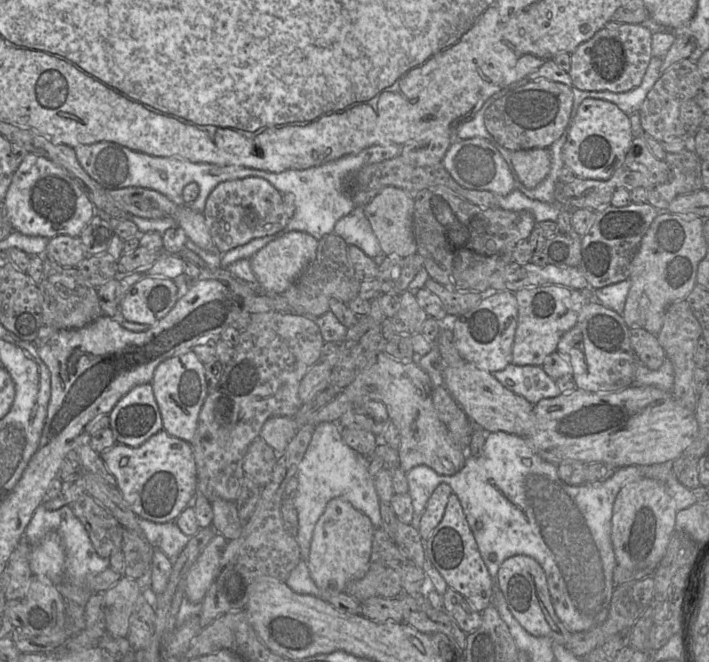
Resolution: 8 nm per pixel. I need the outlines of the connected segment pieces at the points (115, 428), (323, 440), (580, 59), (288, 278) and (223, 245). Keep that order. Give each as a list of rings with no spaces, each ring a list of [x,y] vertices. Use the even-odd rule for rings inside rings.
[[[149,383],[131,389],[108,417],[116,442],[129,447],[140,446],[163,430],[160,410]]]
[[[322,422],[316,425],[311,441],[301,460],[296,474],[298,488],[293,504],[298,515],[298,532],[295,539],[300,547],[301,558],[307,561],[310,554],[311,539],[315,525],[323,514],[327,504],[334,498],[342,498],[351,503],[356,509],[368,516],[376,528],[382,528],[381,501],[377,494],[373,478],[368,471],[369,460],[366,461],[361,454],[355,452],[345,444],[341,437],[341,429],[337,422]]]
[[[608,22],[571,54],[568,72],[573,86],[584,91],[622,93],[638,87],[652,58],[652,33],[642,24]]]
[[[290,231],[269,242],[249,260],[259,287],[267,294],[283,294],[315,257],[318,240],[302,231]]]
[[[246,177],[219,183],[209,194],[203,215],[215,245],[223,254],[249,241],[283,231],[289,218],[284,211],[282,193],[260,177]]]

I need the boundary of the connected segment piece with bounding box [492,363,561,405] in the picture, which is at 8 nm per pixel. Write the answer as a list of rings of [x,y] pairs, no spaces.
[[[510,363],[503,370],[492,375],[504,387],[533,405],[541,399],[553,398],[561,394],[555,380],[549,377],[541,366],[519,366]]]

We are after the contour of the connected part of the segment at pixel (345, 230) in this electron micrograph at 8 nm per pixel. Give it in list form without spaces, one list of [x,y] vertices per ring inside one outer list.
[[[355,207],[352,212],[339,219],[332,233],[342,237],[348,245],[358,247],[374,260],[383,256],[363,207]]]

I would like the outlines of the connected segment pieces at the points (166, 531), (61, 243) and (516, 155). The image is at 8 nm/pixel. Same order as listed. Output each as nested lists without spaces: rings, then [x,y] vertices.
[[[138,517],[144,538],[160,549],[170,560],[174,560],[186,547],[190,537],[184,534],[175,522],[156,523]]]
[[[59,235],[49,239],[44,257],[64,267],[76,267],[88,255],[79,237]]]
[[[546,148],[511,151],[511,163],[525,188],[535,188],[548,175],[551,167],[550,151]]]

